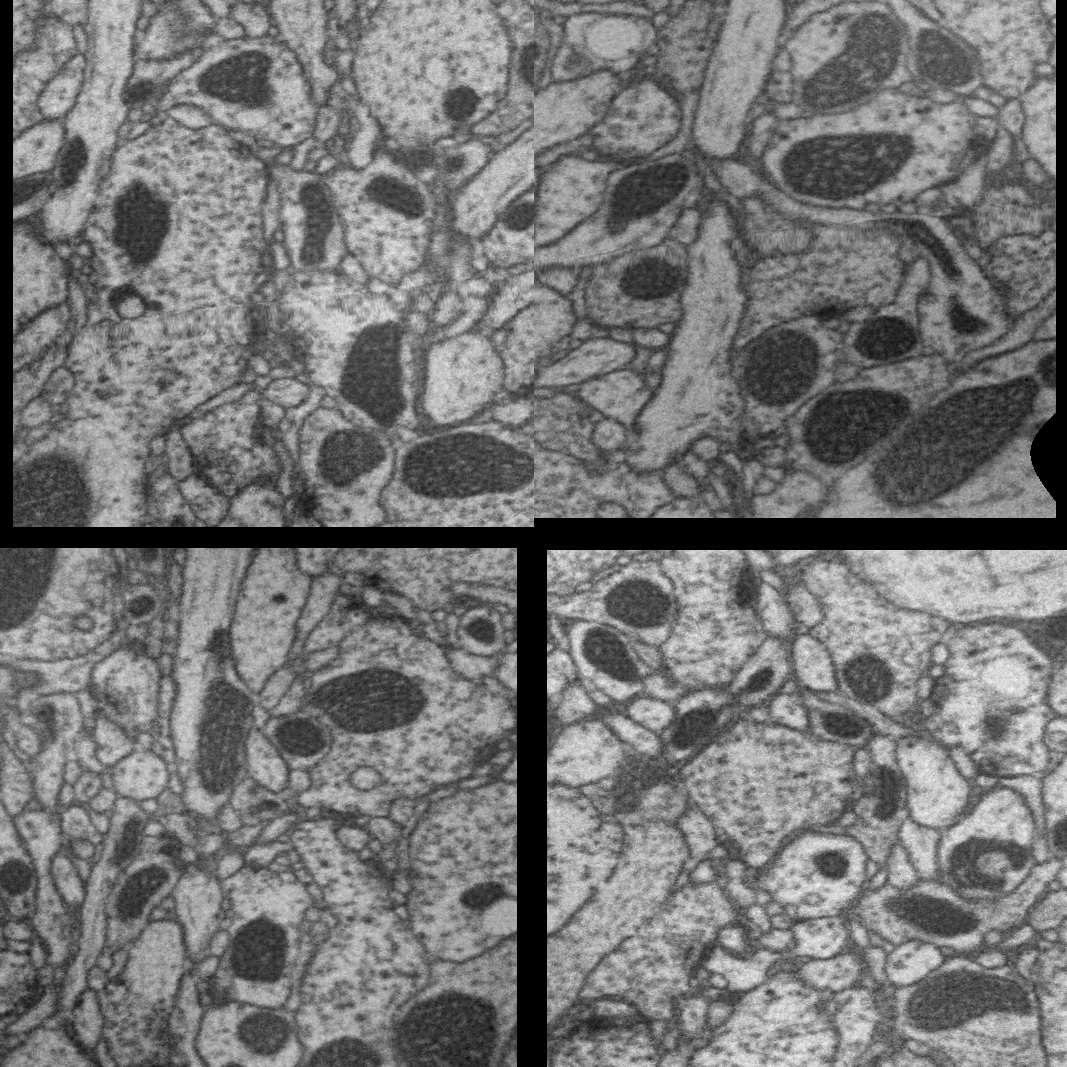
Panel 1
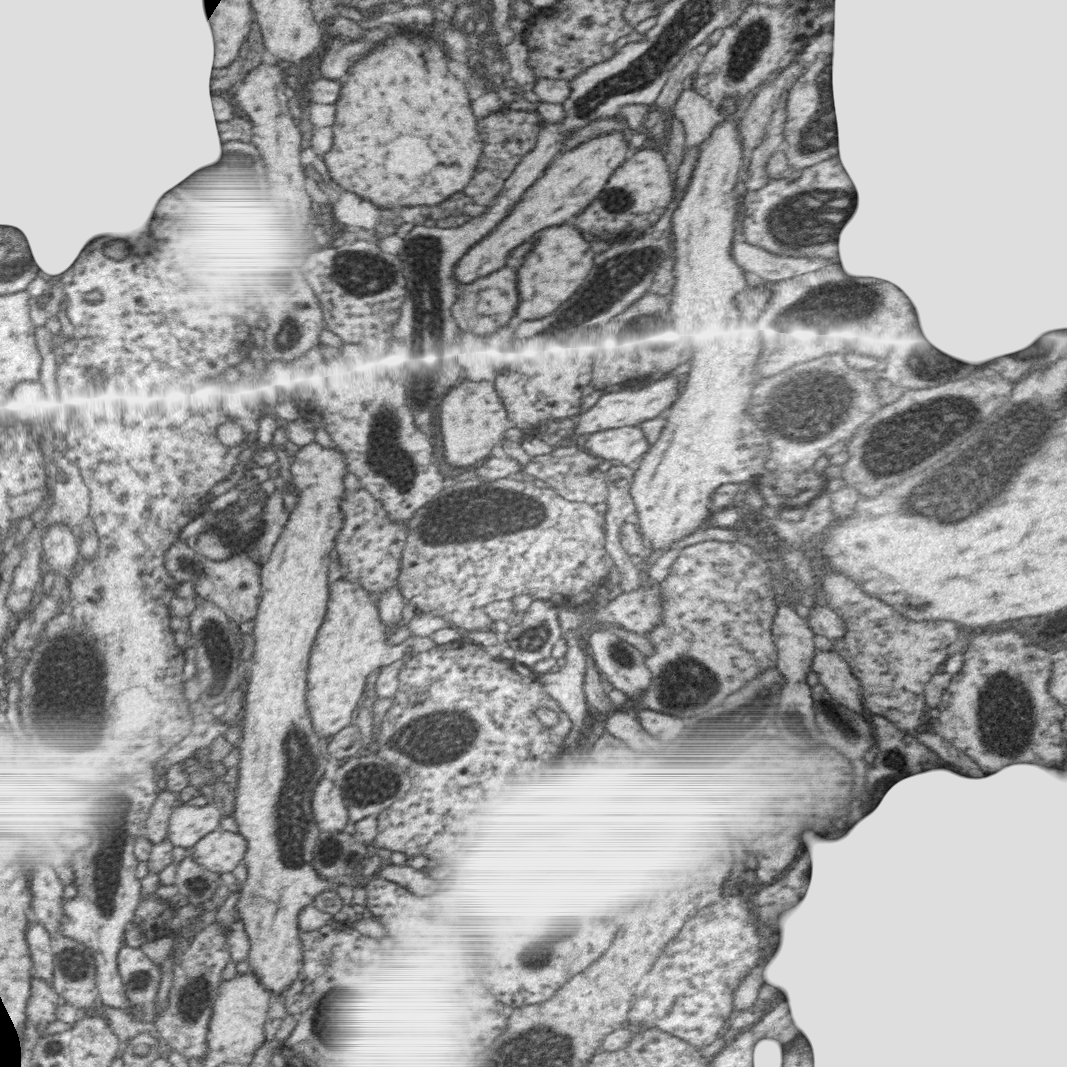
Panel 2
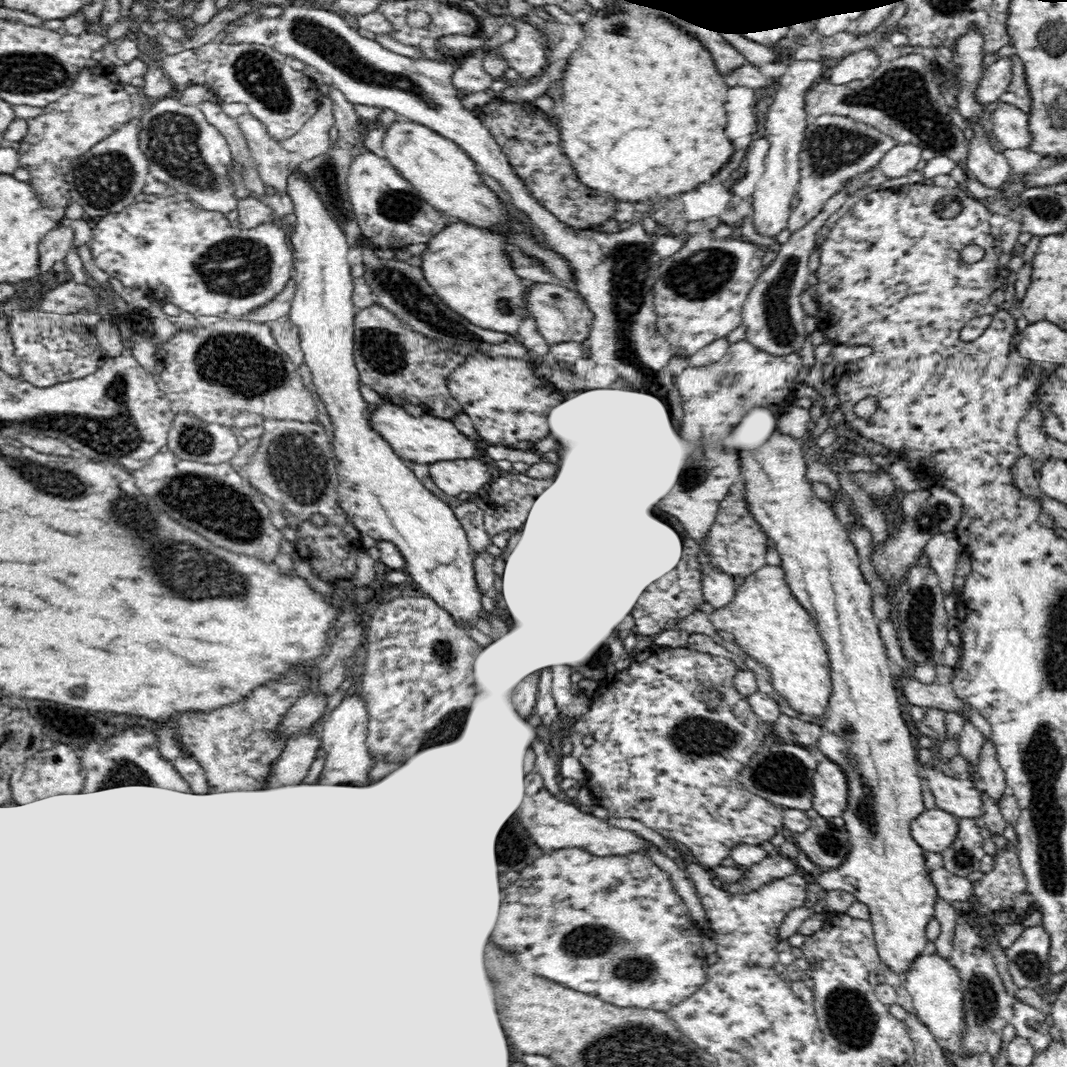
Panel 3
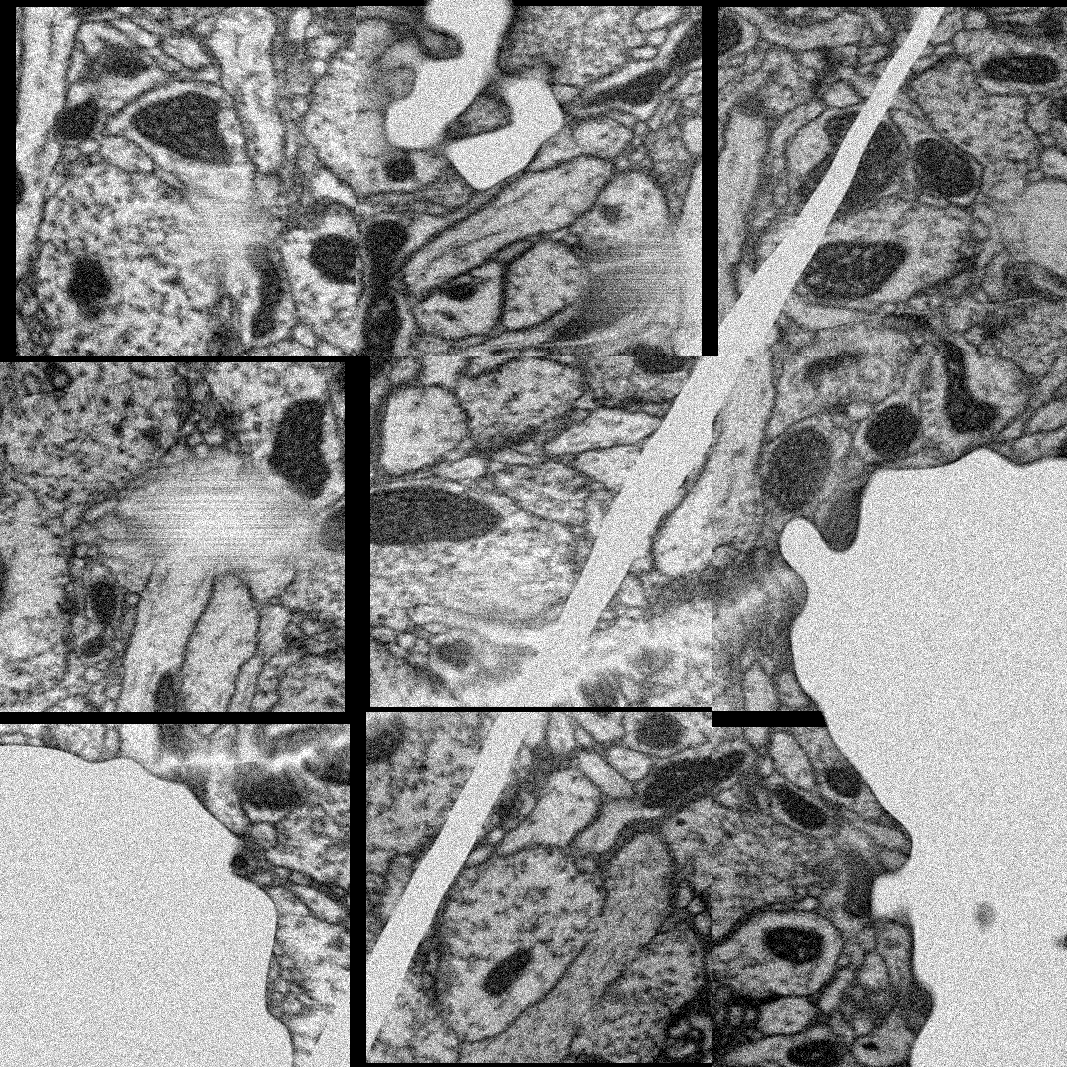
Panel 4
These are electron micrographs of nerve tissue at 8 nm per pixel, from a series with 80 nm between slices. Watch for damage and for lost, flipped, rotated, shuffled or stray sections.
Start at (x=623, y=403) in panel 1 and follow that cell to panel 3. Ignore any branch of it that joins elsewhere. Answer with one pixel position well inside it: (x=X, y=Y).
(x=471, y=477)

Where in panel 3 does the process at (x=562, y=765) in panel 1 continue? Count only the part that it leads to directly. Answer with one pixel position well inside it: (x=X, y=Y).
(x=556, y=824)

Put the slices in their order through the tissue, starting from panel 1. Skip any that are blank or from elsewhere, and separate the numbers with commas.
1, 4, 2, 3

